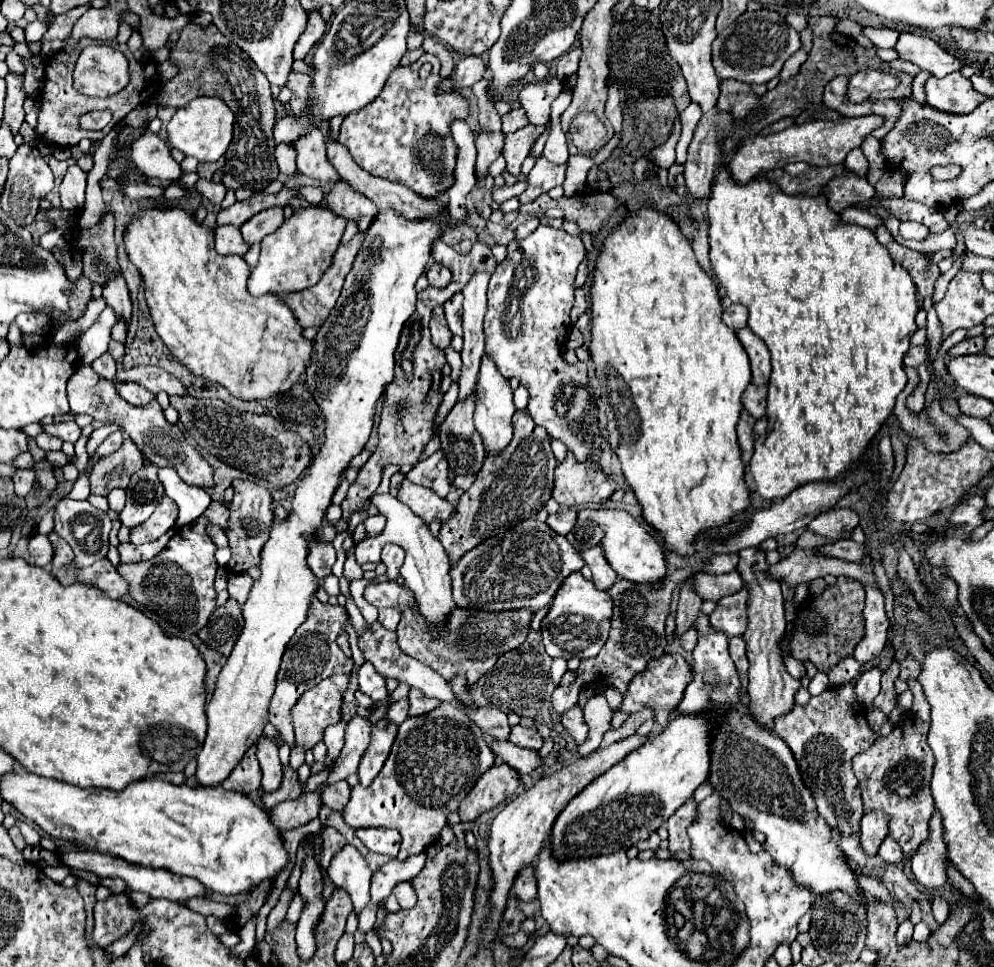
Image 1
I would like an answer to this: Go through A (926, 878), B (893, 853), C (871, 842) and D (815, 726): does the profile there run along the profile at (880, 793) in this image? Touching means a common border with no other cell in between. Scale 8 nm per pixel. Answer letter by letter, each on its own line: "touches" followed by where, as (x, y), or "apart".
A: touches (928, 835)
B: touches (898, 843)
C: touches (884, 814)
D: touches (856, 775)

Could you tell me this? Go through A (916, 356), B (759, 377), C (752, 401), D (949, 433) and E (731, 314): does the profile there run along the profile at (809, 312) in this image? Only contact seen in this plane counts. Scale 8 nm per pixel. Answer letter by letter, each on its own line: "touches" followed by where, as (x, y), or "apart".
A: touches (904, 357)
B: touches (766, 348)
C: touches (766, 399)
D: touches (902, 389)
E: touches (746, 310)

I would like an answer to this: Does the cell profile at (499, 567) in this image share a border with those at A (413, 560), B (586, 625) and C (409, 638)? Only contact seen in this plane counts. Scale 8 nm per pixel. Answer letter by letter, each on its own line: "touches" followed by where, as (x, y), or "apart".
A: touches (451, 586)
B: touches (561, 584)
C: touches (493, 610)

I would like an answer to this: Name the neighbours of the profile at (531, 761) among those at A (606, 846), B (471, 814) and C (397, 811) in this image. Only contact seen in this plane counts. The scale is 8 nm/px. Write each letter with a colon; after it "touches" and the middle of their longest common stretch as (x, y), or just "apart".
A: apart
B: touches (511, 766)
C: touches (489, 747)

